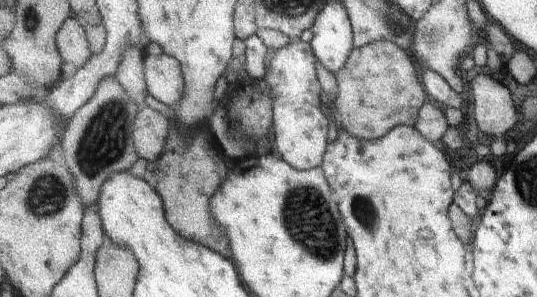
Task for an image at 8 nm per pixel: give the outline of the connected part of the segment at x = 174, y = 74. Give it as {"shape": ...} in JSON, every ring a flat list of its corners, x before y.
{"shape":[[170,54,145,55,145,78,148,93,173,108,183,99,185,74,178,58]]}

